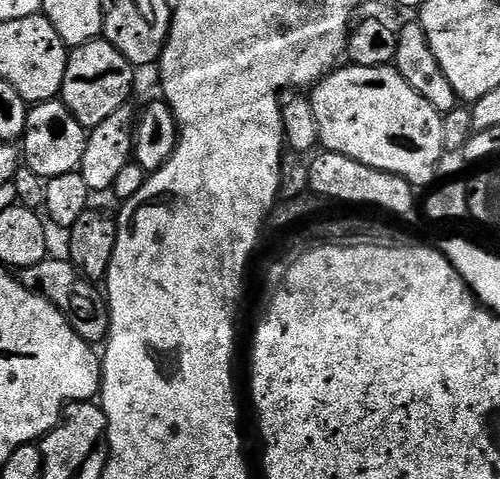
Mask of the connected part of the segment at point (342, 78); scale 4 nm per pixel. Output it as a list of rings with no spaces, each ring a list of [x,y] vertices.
[[[337,66],[311,88],[310,98],[314,105],[314,121],[318,121],[319,146],[324,151],[345,155],[362,165],[373,167],[375,171],[399,175],[416,189],[426,186],[427,183],[437,182],[436,170],[440,167],[440,158],[445,158],[446,155],[442,145],[444,117],[436,112],[430,101],[422,101],[422,97],[418,97],[418,93],[414,93],[414,89],[410,89],[410,85],[402,81],[395,66]]]

